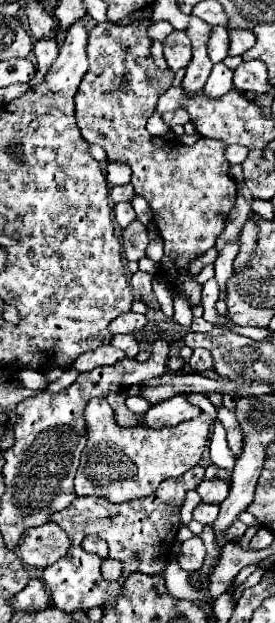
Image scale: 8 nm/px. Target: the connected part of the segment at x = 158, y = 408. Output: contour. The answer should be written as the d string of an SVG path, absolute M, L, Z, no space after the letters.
M177 394L173 398L167 398L163 402L151 404L149 410L143 414L141 424L149 428L163 428L163 426L175 426L183 420L197 418L201 414L199 406L193 406L189 402L187 394Z

